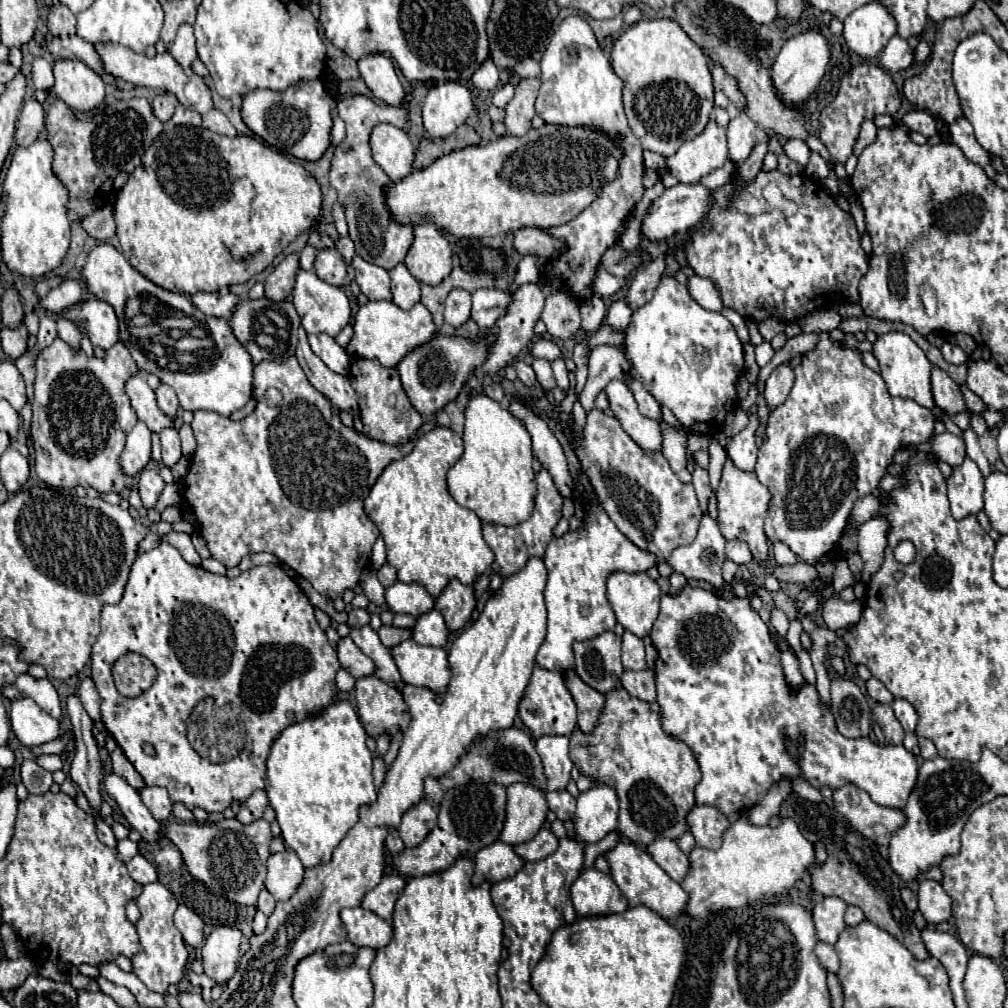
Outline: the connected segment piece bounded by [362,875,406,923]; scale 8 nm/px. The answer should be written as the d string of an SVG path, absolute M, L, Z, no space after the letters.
M384 875L382 881L362 899L362 907L374 911L384 921L392 923L392 911L394 903L400 897L400 891L404 891L404 879L396 875Z

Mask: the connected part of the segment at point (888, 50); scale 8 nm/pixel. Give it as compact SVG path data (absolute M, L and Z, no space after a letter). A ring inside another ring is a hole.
M894 35L880 53L880 67L890 73L896 73L908 69L910 65L912 65L912 49L908 47L906 39Z

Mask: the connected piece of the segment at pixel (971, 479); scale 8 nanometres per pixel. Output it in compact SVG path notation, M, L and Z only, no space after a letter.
M966 457L960 473L964 475L962 485L954 485L954 479L948 479L948 499L954 519L964 519L968 515L976 515L984 505L984 477L978 469L978 465Z

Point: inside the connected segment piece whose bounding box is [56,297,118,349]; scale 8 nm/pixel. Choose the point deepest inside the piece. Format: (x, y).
(95, 319)

